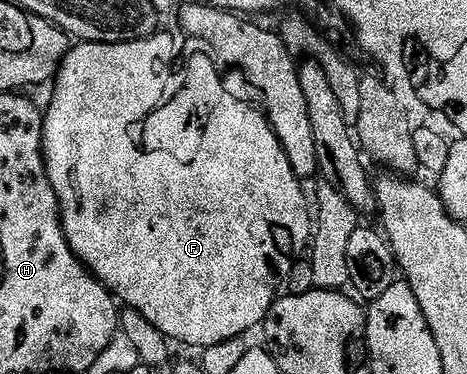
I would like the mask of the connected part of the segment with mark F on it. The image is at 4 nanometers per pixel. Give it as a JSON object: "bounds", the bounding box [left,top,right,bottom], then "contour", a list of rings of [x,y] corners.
{"bounds":[42,35,312,350],"contour":[[[153,35],[144,37],[138,41],[125,41],[115,45],[105,45],[99,41],[84,41],[75,44],[66,57],[62,60],[62,66],[58,69],[58,76],[52,82],[54,94],[50,97],[50,106],[45,106],[44,120],[42,123],[42,157],[46,161],[46,174],[56,191],[58,206],[62,212],[62,230],[72,247],[72,251],[78,256],[78,260],[89,269],[90,273],[97,281],[105,287],[125,308],[135,309],[148,319],[160,331],[163,336],[171,342],[194,344],[204,350],[213,345],[232,340],[233,337],[246,335],[249,329],[254,329],[265,322],[270,308],[273,307],[280,290],[283,288],[286,276],[292,271],[295,261],[299,260],[307,252],[312,241],[312,205],[306,202],[306,193],[302,190],[303,182],[292,171],[292,163],[288,163],[288,155],[284,155],[284,147],[280,147],[280,139],[276,131],[270,125],[265,112],[257,104],[249,105],[246,101],[240,101],[233,97],[228,90],[222,86],[222,77],[214,69],[174,69],[178,65],[178,53],[173,49],[174,41],[170,37],[160,37]]]}

